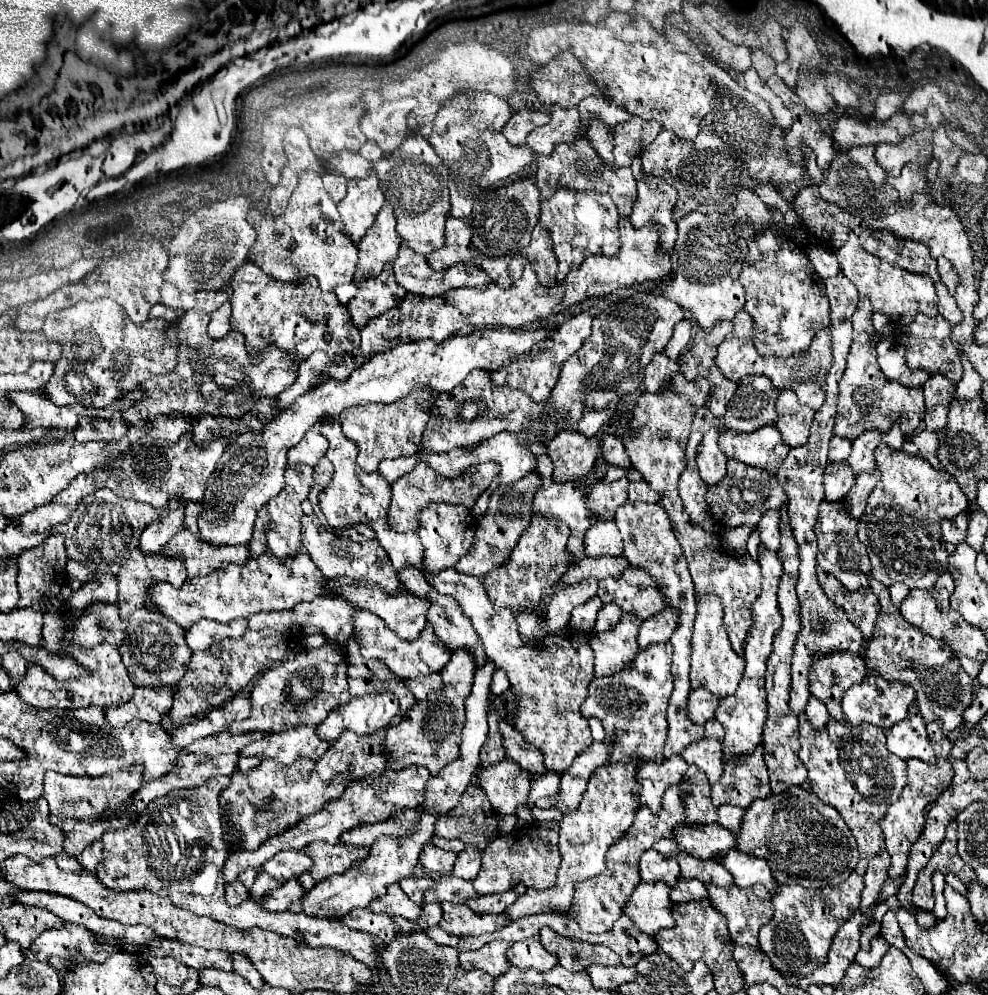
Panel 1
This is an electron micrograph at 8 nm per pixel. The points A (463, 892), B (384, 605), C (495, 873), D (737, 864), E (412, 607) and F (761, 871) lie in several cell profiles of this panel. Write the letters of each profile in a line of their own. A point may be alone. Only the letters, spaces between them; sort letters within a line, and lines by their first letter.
A
B E
C
D F

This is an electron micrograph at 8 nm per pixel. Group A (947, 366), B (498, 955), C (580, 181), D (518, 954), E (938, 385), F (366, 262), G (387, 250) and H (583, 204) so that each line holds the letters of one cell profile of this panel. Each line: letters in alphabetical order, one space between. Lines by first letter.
A
B
C
D
E
F G
H

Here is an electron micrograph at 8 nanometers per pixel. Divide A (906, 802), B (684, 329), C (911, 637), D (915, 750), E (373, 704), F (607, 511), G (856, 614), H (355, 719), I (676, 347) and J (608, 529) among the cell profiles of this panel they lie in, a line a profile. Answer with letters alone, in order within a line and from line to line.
A
B I
C
D
E H
F
G
J

